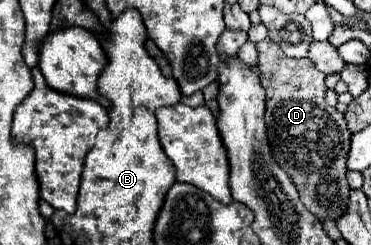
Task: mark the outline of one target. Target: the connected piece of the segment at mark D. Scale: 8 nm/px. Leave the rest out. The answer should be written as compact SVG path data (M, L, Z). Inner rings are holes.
M272 39L256 43L260 83L266 91L266 135L276 163L290 175L302 203L320 221L338 219L348 209L350 185L346 181L346 159L350 129L342 113L324 101L324 73L310 59L284 57ZM320 185L320 201L318 201Z

